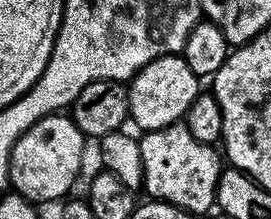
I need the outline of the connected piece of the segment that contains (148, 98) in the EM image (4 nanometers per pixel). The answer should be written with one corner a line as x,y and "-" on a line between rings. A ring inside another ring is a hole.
168,54
152,58
141,71
128,83
129,115
131,122
138,126
138,131
148,132
167,128
180,123
185,117
191,100
199,92
199,76
191,72
187,60
181,54

